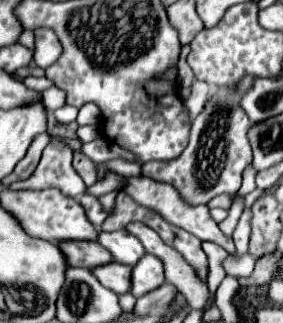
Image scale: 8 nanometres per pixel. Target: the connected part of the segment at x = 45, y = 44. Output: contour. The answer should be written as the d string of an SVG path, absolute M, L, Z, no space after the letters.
M48 27L34 29L34 63L42 69L52 65L60 57L60 41Z

